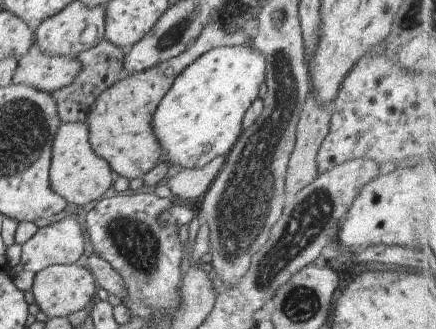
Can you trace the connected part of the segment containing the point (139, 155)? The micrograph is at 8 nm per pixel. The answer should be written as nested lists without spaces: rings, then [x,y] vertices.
[[[220,17],[212,18],[201,34],[190,42],[180,55],[152,66],[141,72],[123,76],[95,101],[88,113],[87,125],[91,148],[109,163],[112,171],[128,180],[143,178],[162,160],[162,144],[155,136],[152,122],[159,103],[172,87],[175,79],[196,61],[206,49],[220,46],[235,46],[250,43],[241,30],[236,34],[226,34]]]

